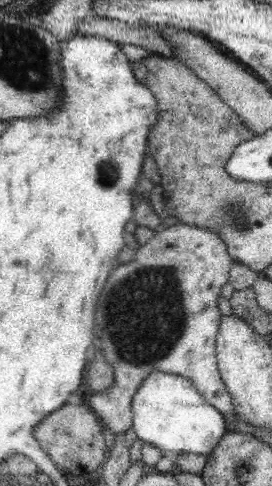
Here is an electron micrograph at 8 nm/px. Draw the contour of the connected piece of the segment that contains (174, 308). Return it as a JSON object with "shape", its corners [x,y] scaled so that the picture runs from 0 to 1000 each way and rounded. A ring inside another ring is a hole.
{"shape":[[[665,459],[662,463],[629,465],[610,469],[610,473],[596,473],[596,477],[570,481],[566,490],[559,490],[559,494],[551,494],[551,498],[529,506],[529,510],[515,510],[511,516],[496,516],[493,531],[478,539],[467,539],[456,545],[426,545],[423,553],[404,562],[404,568],[390,578],[349,634],[349,671],[371,677],[364,685],[375,702],[368,722],[393,745],[412,751],[412,757],[419,759],[423,784],[419,790],[397,798],[397,802],[342,809],[335,815],[331,840],[364,860],[371,872],[397,872],[397,881],[412,885],[419,895],[485,879],[485,819],[493,819],[493,813],[500,807],[507,807],[507,798],[515,798],[522,786],[529,786],[529,782],[551,774],[551,765],[566,763],[610,765],[618,770],[636,770],[691,780],[713,792],[713,798],[779,835],[790,835],[824,856],[831,856],[831,860],[846,856],[838,864],[853,864],[853,860],[860,860],[860,864],[853,864],[860,872],[846,872],[846,868],[838,868],[838,881],[827,881],[831,885],[890,885],[890,891],[901,893],[912,889],[912,883],[897,881],[897,877],[904,877],[897,868],[890,868],[890,877],[875,877],[875,872],[882,872],[882,862],[875,862],[875,850],[868,850],[860,817],[853,817],[853,809],[838,805],[831,798],[831,788],[824,788],[816,782],[813,770],[805,767],[805,757],[798,755],[798,737],[790,735],[790,695],[809,646],[798,628],[798,613],[813,603],[820,584],[842,576],[842,556],[857,537],[857,531],[838,523],[838,510],[831,508],[820,490],[809,490],[801,481],[772,475],[772,471],[757,471],[757,467],[702,467]]]}

